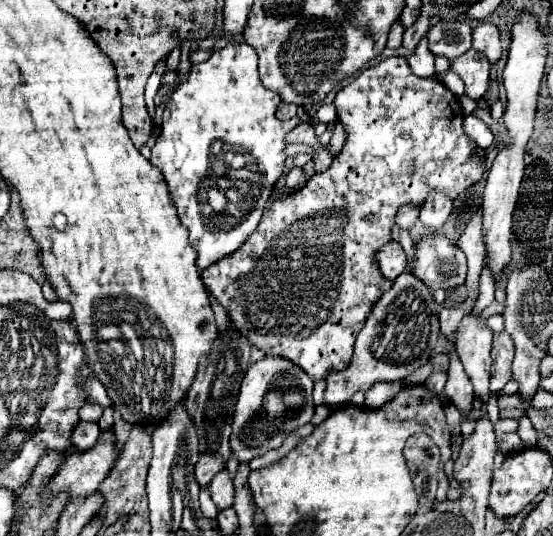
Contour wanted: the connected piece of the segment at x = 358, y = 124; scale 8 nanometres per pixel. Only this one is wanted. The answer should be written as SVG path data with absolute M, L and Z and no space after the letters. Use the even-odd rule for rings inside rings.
M392 56L392 58L380 60L378 64L366 68L352 84L348 84L346 88L342 88L336 94L334 106L336 106L336 116L338 116L340 124L344 126L346 142L344 142L342 152L334 158L332 166L324 174L314 174L308 180L308 184L304 184L300 190L288 194L286 198L268 202L264 208L262 220L256 228L256 234L252 234L252 238L248 238L248 242L244 242L244 246L240 246L240 250L236 250L236 254L228 254L228 258L220 258L220 262L216 262L216 266L208 266L208 268L200 270L204 286L210 290L210 294L216 300L222 302L222 306L226 308L228 316L232 318L232 322L236 324L240 334L244 334L244 338L248 338L248 342L252 342L252 346L256 346L258 350L262 350L266 354L280 354L282 358L296 362L296 366L300 366L312 380L326 378L328 370L344 370L348 366L348 362L352 358L356 334L360 332L368 314L372 312L374 302L378 302L380 296L392 288L392 280L384 278L378 270L376 254L380 252L380 246L384 246L392 240L392 226L396 224L398 208L404 204L422 206L430 192L444 192L454 200L462 190L466 190L470 184L478 182L484 174L482 158L474 156L476 144L472 144L472 140L468 140L468 136L462 132L464 112L460 108L458 98L438 78L418 78L410 70L408 58L404 58L404 56Z

